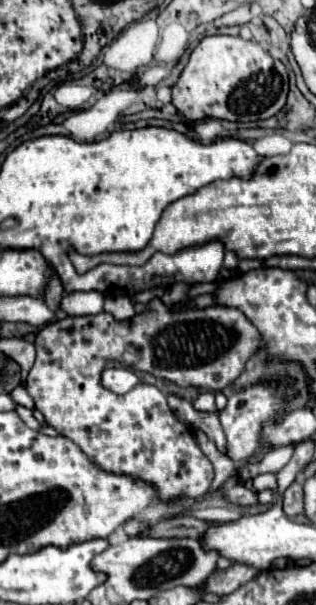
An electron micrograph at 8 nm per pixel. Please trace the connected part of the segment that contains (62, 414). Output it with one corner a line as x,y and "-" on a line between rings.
151,299
143,313
133,315
129,321
117,321
109,313
85,315
85,317
65,317
59,321
51,321
45,325
37,339
37,359
27,375
27,391
35,401
35,407
43,413
47,425
57,429
59,435
71,439
79,449
95,463
99,469
115,475
131,475
135,479
143,479
151,483
159,495
167,503
167,499
199,499
211,491
213,481
213,465
203,455
193,435
193,429
175,419
175,413
167,407
165,395
157,387
137,385
133,391
125,395
105,397
105,387
101,385
101,373
105,369
105,361
109,353
129,353
139,355
139,363
135,365
139,371
147,371
161,379
171,379
179,387
197,387
197,389
213,389
221,391
231,385
245,363
261,345
261,335
257,327
243,315
243,311
233,307
205,307
197,309
191,305
183,305
179,311
171,311
171,307
163,305
161,299

